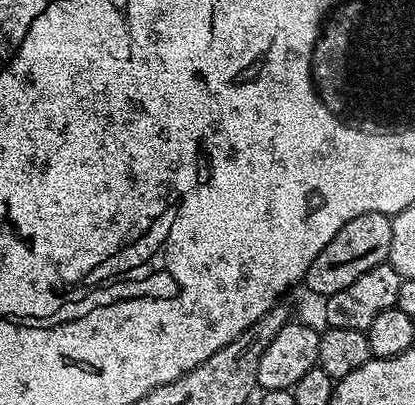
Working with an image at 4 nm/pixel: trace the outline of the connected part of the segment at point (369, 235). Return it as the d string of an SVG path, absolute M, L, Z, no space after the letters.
M357 214L357 218L349 218L337 234L313 258L305 277L305 288L309 291L316 291L325 297L337 294L337 290L345 290L356 278L361 278L365 270L373 270L373 266L388 263L390 247L392 245L392 217L385 214Z

